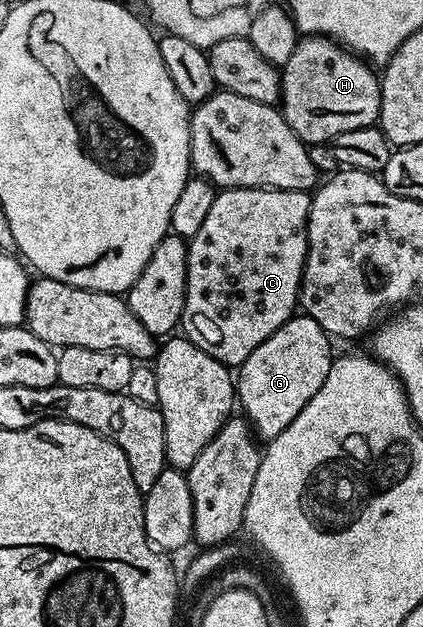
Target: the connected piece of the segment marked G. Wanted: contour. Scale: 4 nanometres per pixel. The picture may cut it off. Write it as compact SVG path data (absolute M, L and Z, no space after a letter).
M296 313L289 321L285 321L285 325L281 325L281 329L277 329L277 333L261 341L261 345L257 345L257 349L253 349L253 353L249 353L243 363L238 364L237 403L241 411L243 407L242 414L260 440L276 439L295 420L297 413L301 413L301 409L309 405L313 393L317 393L317 389L325 385L325 377L329 377L329 369L333 362L330 342L332 343L332 340L327 332L321 325L317 325L317 321L313 321L313 317L305 313Z

